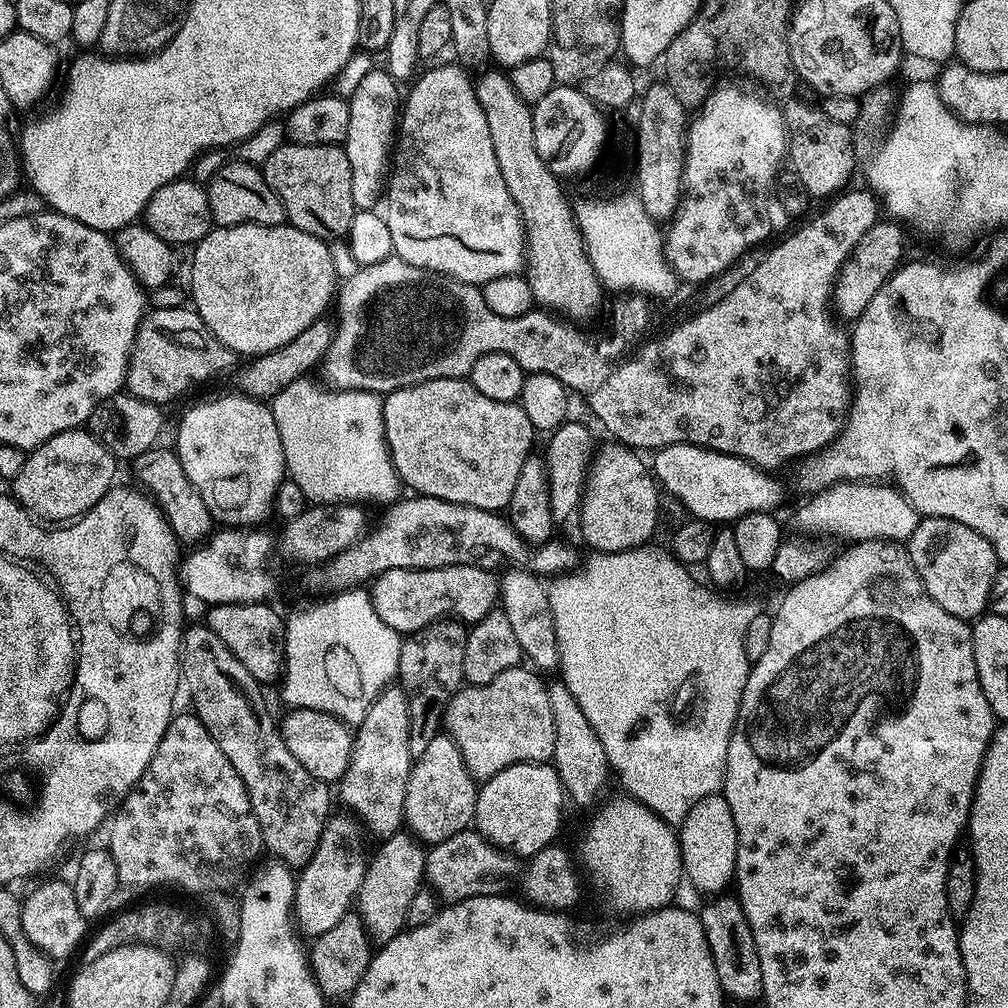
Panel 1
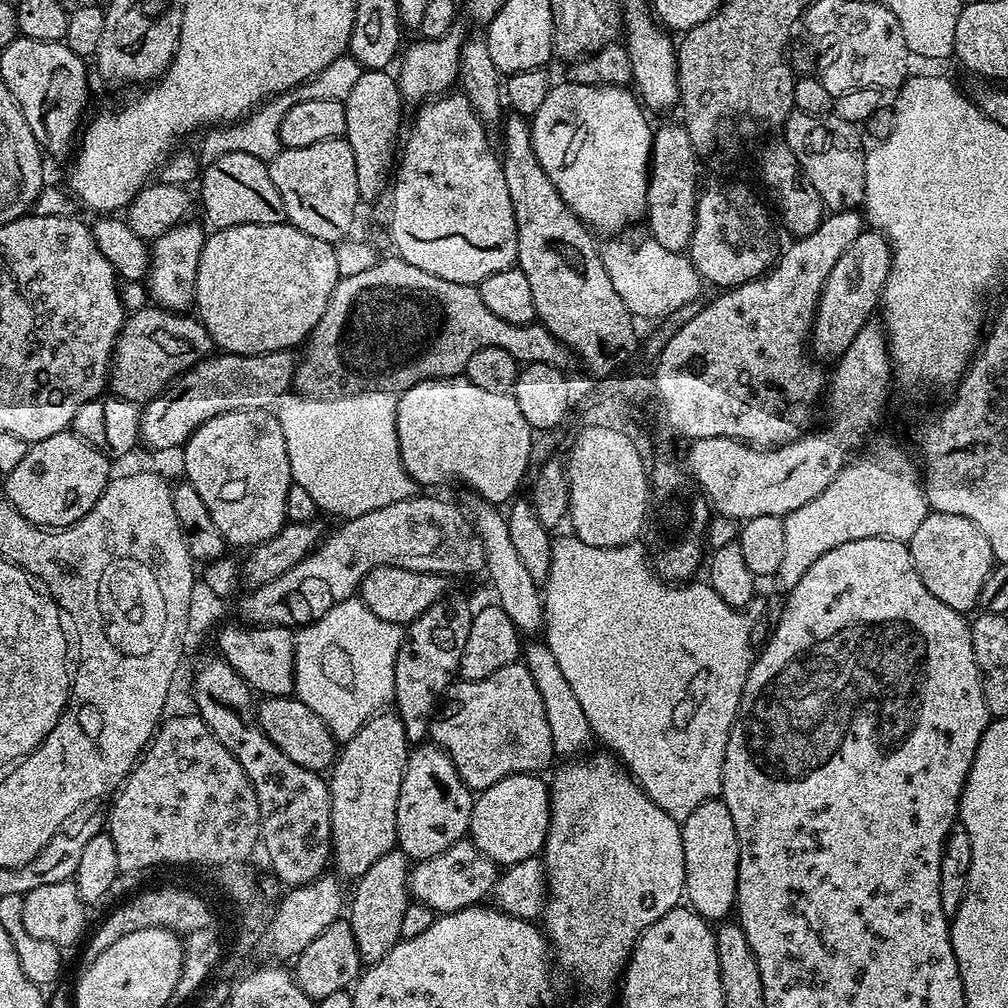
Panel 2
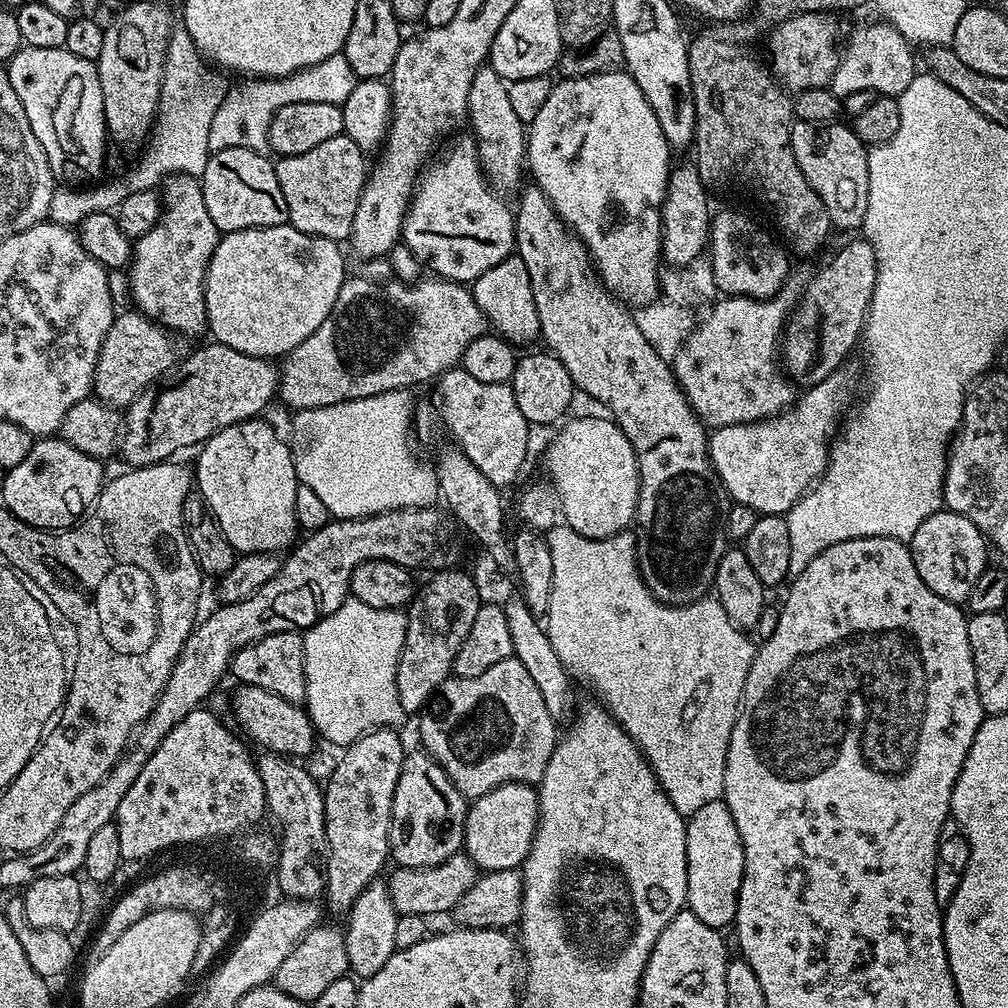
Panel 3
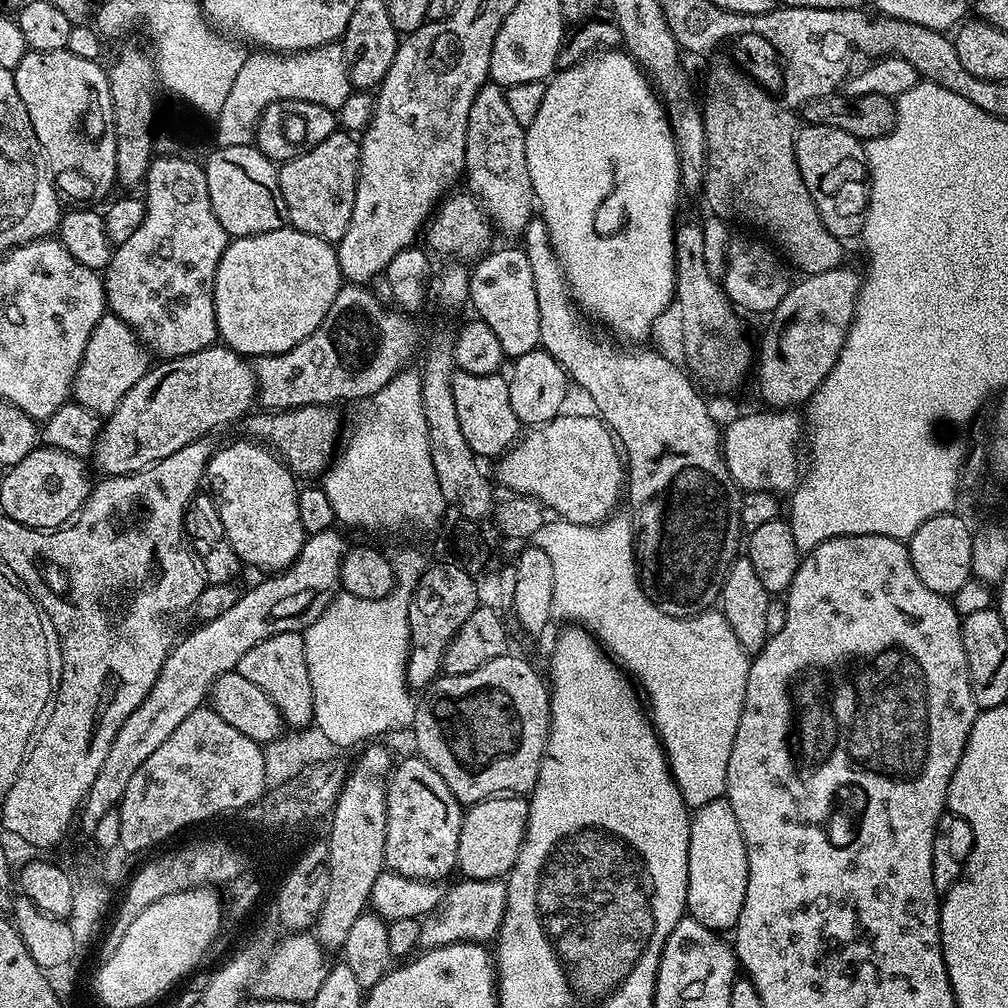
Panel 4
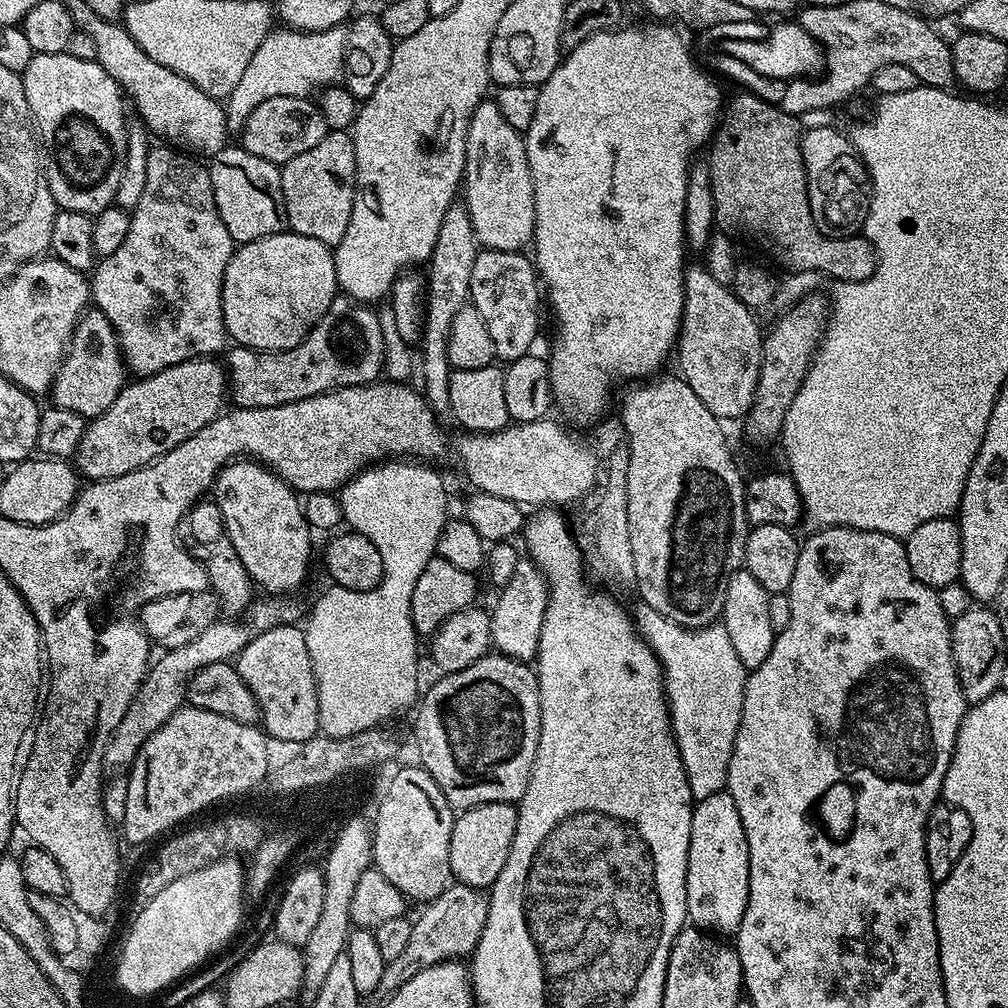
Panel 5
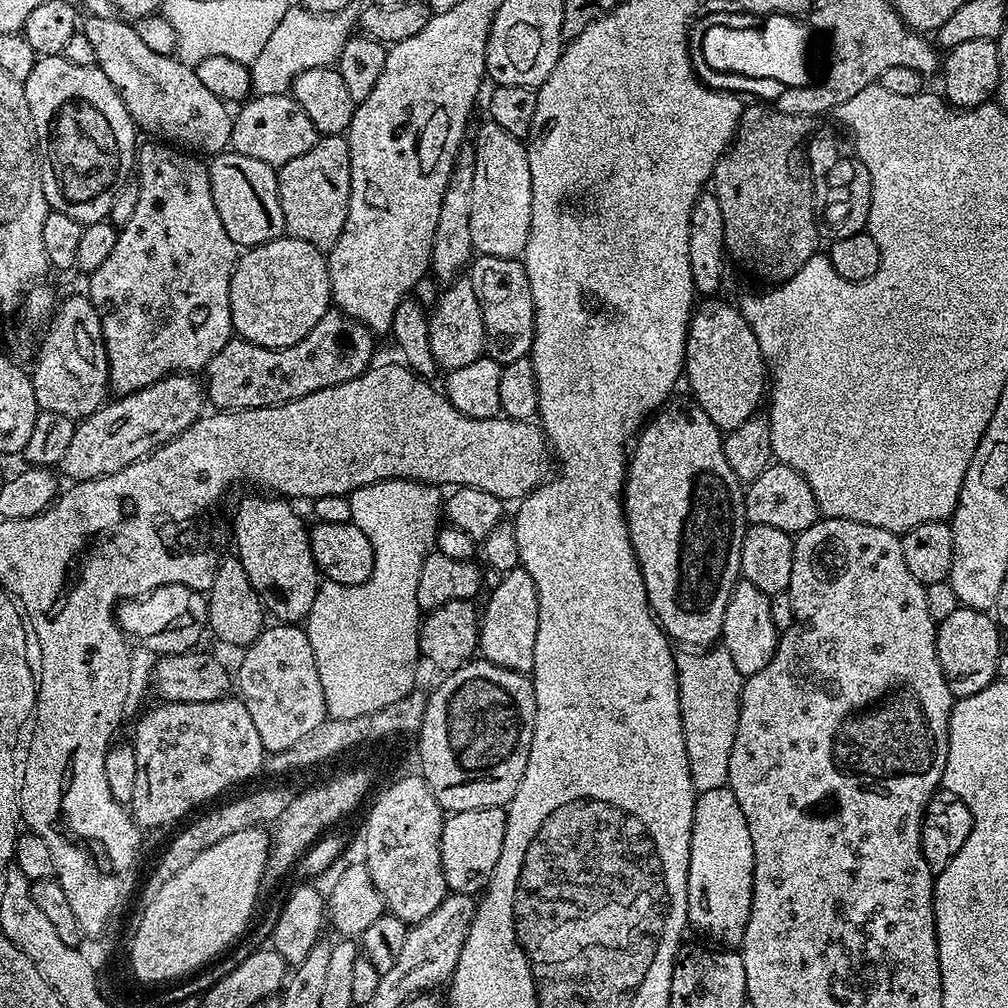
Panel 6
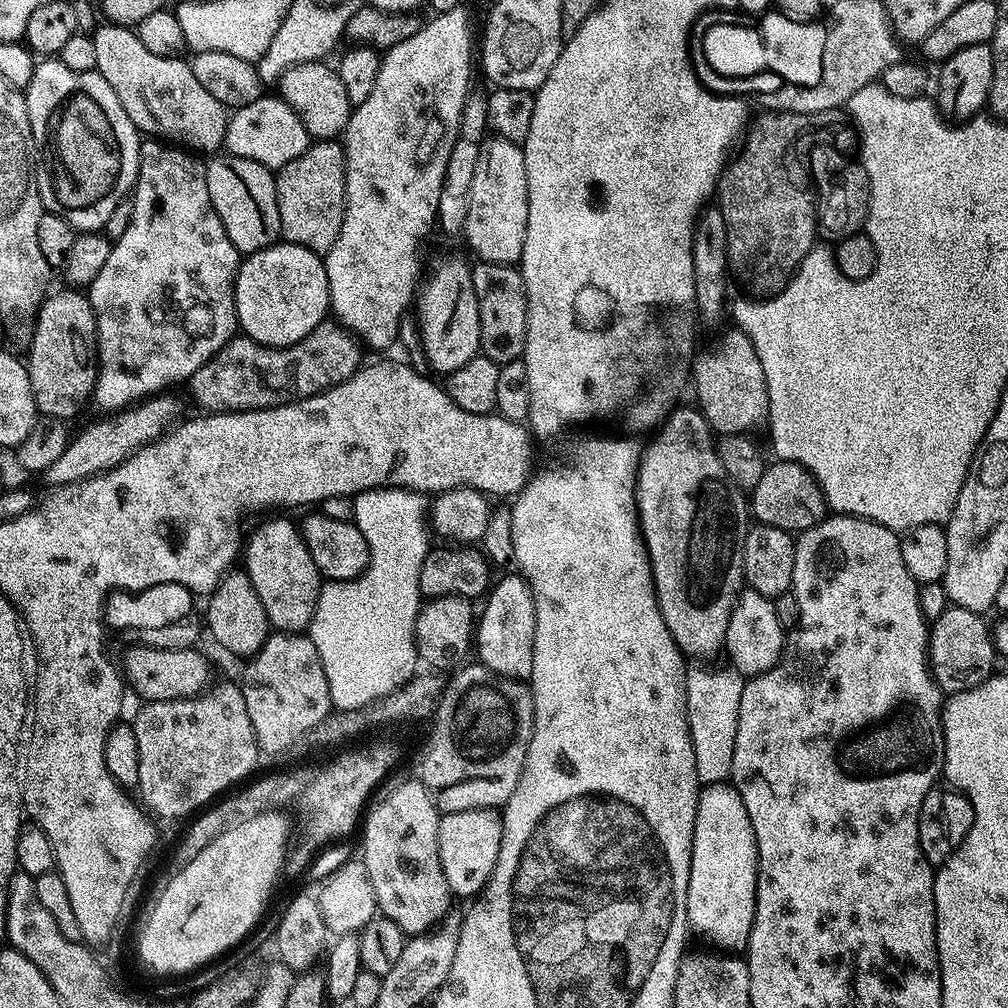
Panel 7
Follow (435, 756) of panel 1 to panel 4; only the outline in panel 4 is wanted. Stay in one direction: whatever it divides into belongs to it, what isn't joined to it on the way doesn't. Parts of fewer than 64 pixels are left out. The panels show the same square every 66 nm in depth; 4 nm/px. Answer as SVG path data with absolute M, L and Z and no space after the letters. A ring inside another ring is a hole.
M412 754L409 760L404 760L393 767L387 781L386 787L388 797L386 798L386 846L384 847L384 863L391 871L409 876L411 880L434 880L443 881L443 876L448 876L451 872L457 871L456 859L458 858L458 834L462 830L462 822L464 821L464 812L461 804L454 798L454 794L450 794L450 786L446 786L446 781L440 777L438 770L434 770L434 766L427 764L425 760L420 759L419 755Z

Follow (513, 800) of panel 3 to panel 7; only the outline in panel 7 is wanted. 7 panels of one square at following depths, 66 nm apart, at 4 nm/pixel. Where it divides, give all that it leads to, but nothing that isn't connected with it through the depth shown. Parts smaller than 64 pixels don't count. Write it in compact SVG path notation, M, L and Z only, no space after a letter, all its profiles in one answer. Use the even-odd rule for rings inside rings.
M475 808L441 815L438 826L438 858L442 862L442 874L446 874L448 889L453 897L472 898L484 891L498 862L503 825L503 815L494 808Z

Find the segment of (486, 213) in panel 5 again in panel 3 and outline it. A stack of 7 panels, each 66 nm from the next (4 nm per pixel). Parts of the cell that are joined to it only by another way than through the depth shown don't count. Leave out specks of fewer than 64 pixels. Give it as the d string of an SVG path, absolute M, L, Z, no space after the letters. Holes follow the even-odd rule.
M490 66L477 70L474 80L470 82L470 98L468 99L467 123L472 123L470 134L476 139L476 153L480 159L480 169L484 171L484 179L501 194L508 194L508 191L519 189L522 181L520 175L526 172L526 126L510 106L510 94L508 93L509 81L504 80Z

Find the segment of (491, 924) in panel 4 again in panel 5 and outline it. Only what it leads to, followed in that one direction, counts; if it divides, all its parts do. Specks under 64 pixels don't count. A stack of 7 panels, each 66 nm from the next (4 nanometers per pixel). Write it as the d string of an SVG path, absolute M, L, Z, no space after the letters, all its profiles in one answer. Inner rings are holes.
M453 882L446 890L442 890L442 894L438 894L438 898L427 901L421 908L424 909L421 910L420 917L412 920L410 939L406 941L402 955L384 965L382 982L378 982L376 987L376 992L382 994L381 997L393 996L402 985L410 982L410 978L414 978L414 974L430 966L471 957L486 926L488 892Z

